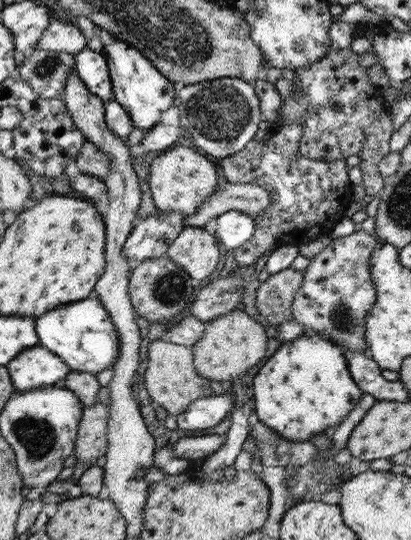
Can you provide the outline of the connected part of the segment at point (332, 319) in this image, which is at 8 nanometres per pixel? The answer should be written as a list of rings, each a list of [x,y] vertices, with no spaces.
[[[360,229],[359,231],[354,231],[350,235],[331,238],[331,243],[327,245],[318,255],[310,258],[310,265],[303,270],[304,280],[302,286],[298,289],[298,292],[295,294],[295,299],[293,300],[291,306],[291,312],[293,314],[293,319],[304,326],[307,334],[320,334],[326,336],[327,339],[330,339],[336,345],[338,345],[343,350],[350,350],[350,352],[360,352],[360,354],[368,354],[368,347],[366,347],[366,341],[364,341],[364,320],[370,314],[371,306],[376,302],[376,291],[371,279],[371,274],[369,271],[369,264],[371,261],[372,251],[377,248],[376,239],[370,235],[368,232]]]

